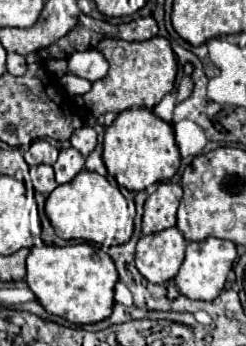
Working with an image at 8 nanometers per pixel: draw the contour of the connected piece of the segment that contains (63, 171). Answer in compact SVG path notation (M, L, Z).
M68 147L60 151L60 157L52 167L58 183L70 183L84 169L84 157L74 147Z

